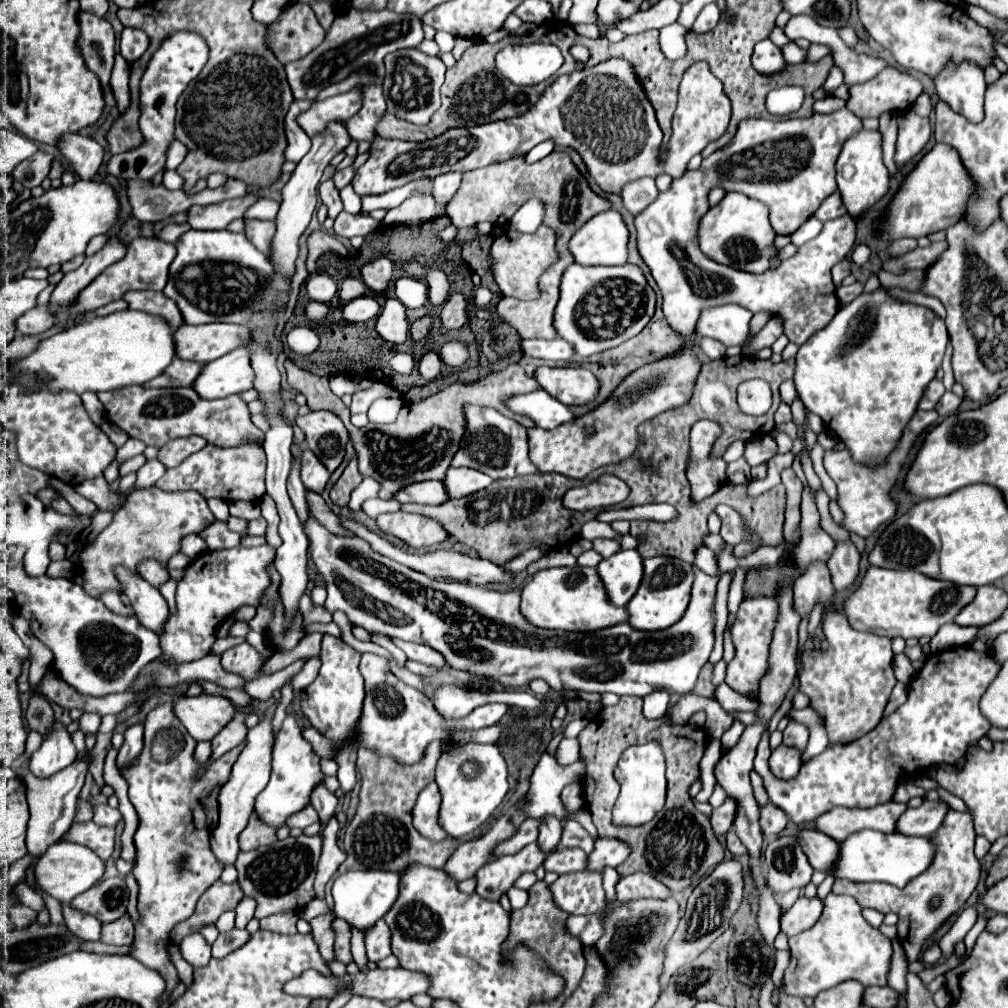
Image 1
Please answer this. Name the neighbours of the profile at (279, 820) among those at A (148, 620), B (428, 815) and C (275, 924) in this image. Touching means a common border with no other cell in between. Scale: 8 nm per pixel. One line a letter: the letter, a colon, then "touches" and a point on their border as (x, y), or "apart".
A: apart
B: apart
C: apart

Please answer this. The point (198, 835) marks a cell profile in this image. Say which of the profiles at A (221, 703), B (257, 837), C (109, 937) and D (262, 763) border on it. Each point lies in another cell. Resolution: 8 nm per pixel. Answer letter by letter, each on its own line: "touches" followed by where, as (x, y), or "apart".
A: touches (181, 723)
B: apart
C: touches (133, 934)
D: touches (233, 763)

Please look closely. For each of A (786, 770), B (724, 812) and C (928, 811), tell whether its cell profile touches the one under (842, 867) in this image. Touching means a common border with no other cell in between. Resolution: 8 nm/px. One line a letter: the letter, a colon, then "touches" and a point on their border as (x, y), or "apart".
A: apart
B: apart
C: touches (910, 835)

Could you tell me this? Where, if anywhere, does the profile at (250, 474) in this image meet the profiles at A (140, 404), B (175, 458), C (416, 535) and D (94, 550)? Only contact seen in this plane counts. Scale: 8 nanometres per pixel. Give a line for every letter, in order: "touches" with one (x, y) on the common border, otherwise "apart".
A: touches (235, 446)
B: touches (187, 457)
C: apart
D: touches (182, 489)

